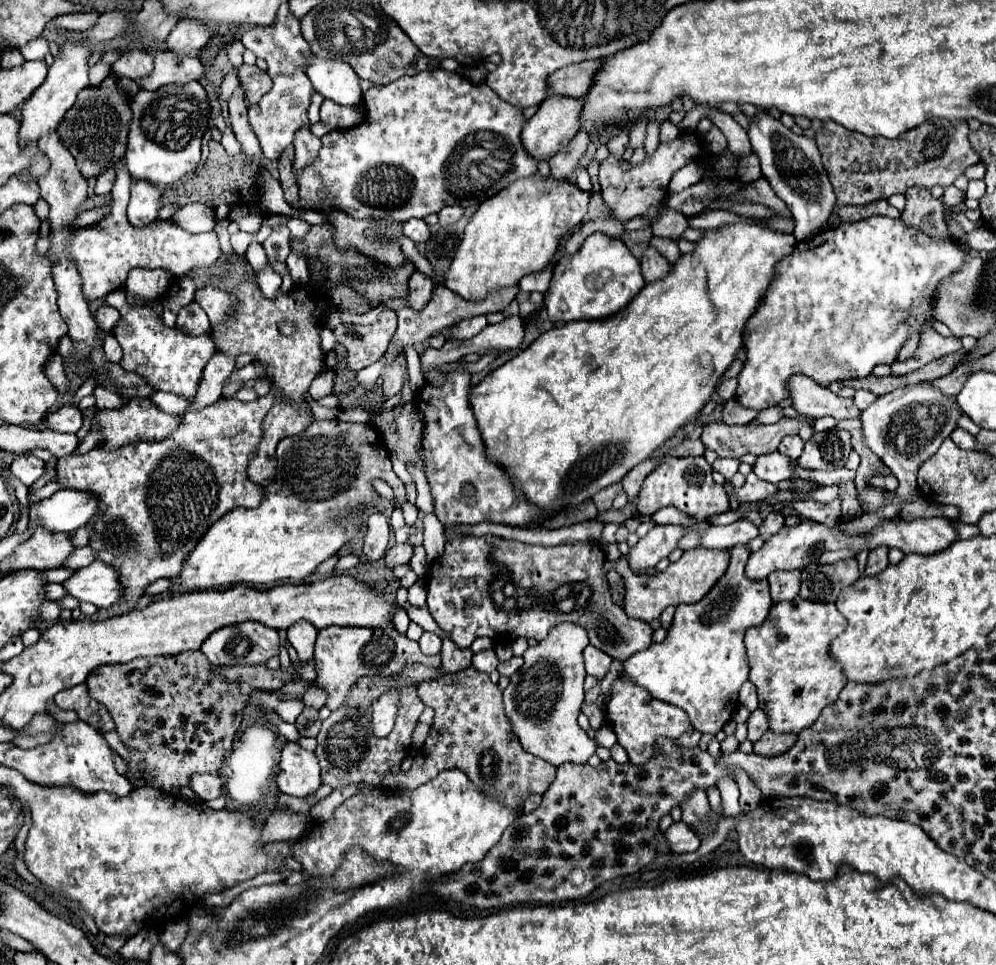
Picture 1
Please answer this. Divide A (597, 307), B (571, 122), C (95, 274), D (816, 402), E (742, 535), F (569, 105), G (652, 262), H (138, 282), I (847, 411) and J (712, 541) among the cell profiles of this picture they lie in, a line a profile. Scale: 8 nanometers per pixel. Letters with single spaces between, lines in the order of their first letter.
A
B F
C
D I
E J
G
H

